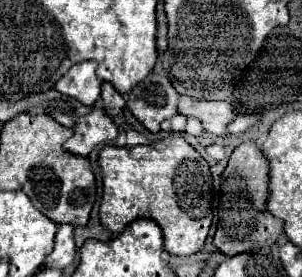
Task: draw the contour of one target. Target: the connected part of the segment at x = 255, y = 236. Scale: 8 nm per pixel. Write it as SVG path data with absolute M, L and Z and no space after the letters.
M253 141L241 143L229 157L229 165L223 171L221 183L221 205L219 205L219 225L213 237L213 245L227 257L251 251L253 247L271 247L283 235L281 219L273 217L265 209L265 199L269 197L267 161L261 149Z

